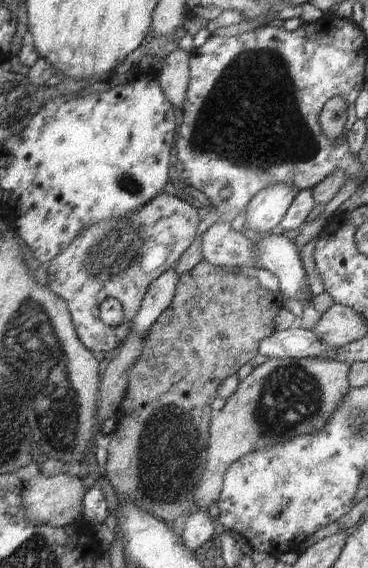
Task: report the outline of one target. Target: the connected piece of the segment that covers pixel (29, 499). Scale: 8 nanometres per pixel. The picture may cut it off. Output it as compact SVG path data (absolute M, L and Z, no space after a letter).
M68 472L58 474L56 476L41 476L36 482L25 483L23 494L21 495L21 502L27 518L33 521L33 524L48 524L62 528L64 525L68 528L68 523L76 523L78 518L82 517L83 499L86 495L87 489L80 476L72 476Z

